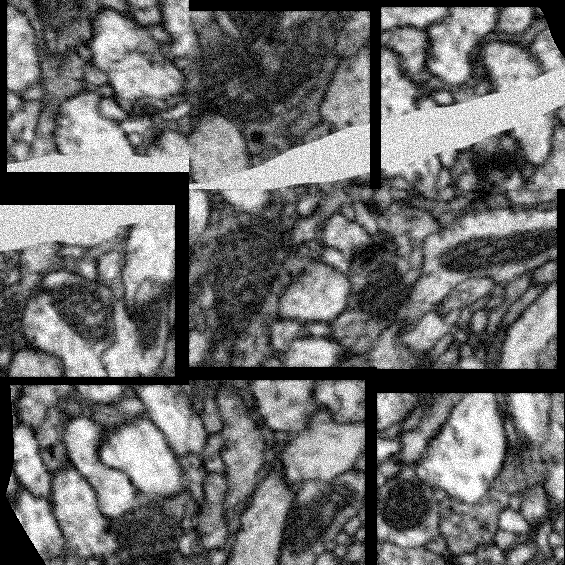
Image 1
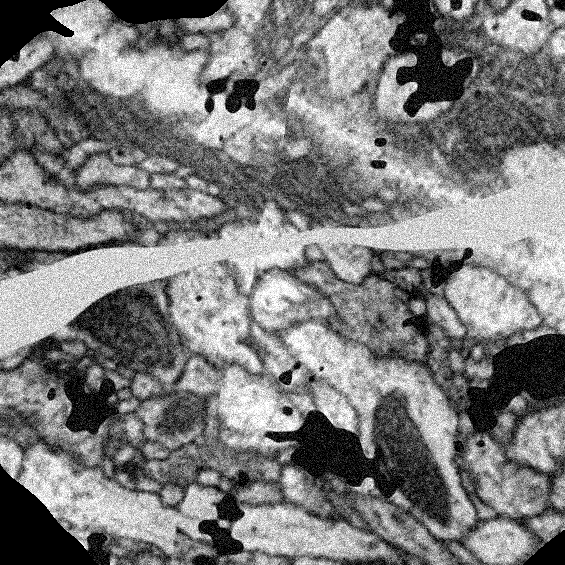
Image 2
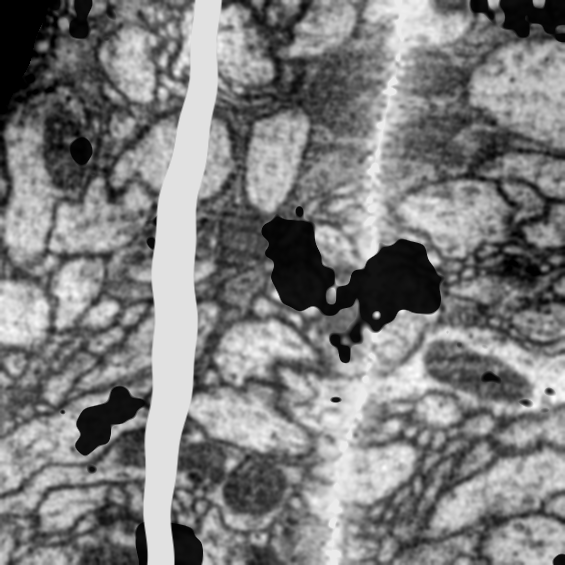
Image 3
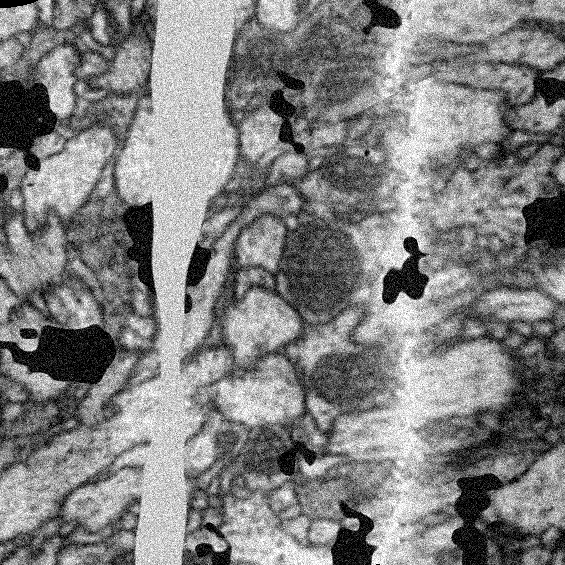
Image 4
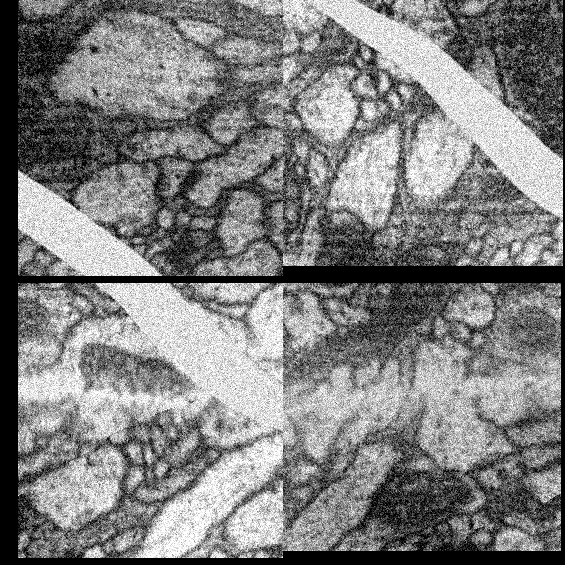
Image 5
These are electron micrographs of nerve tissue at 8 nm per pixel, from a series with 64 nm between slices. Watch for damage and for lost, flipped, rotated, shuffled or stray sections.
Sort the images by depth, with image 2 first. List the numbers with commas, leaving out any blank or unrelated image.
2, 5, 1, 3, 4

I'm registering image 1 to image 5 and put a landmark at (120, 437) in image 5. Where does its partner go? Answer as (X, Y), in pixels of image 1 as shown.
(465, 356)

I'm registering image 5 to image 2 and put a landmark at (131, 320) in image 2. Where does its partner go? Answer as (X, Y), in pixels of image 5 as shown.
(408, 494)

